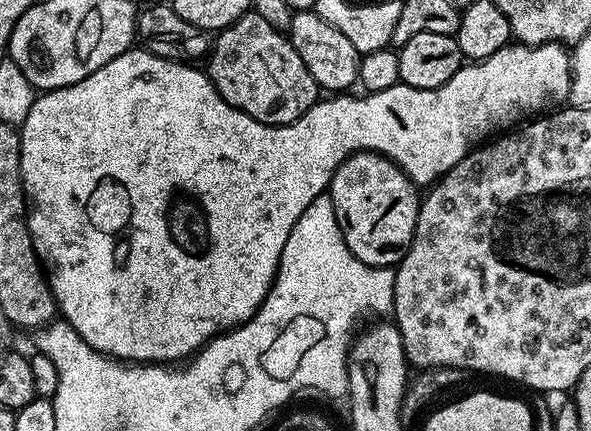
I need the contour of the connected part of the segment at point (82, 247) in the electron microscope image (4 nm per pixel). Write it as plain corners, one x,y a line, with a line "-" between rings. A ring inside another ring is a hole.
516,41
498,49
498,53
494,53
489,59
461,66
460,71
454,73
454,77
450,77
450,81
446,81
441,87
418,89
399,82
390,89
359,93
360,95
336,93
331,97
324,97
328,99
321,98
293,123
271,127
232,107
216,92
215,85
203,70
195,71
196,67
187,62
163,59
145,49
136,50
122,52
102,65
102,69
90,73
90,77
74,85
37,94
30,113
26,114
26,121
20,124
18,130
20,179
24,183
24,198
30,204
26,211
28,228
36,254
50,276
52,295
56,298
63,322
69,323
93,351
141,365
172,365
177,361
187,360
213,337
239,327
260,308
260,302
268,296
272,280
276,278
282,249
298,217
302,217
302,213
313,201
323,196
320,195
323,191
325,194
329,190
334,173
338,165
342,165
342,161
358,151
375,151
397,163
413,183
431,185
451,167
458,165
458,161
466,158
469,151
481,141
503,132
509,125
519,124
535,116
541,109
559,108
567,100
572,84
572,57
567,46
544,43
541,47
529,47

